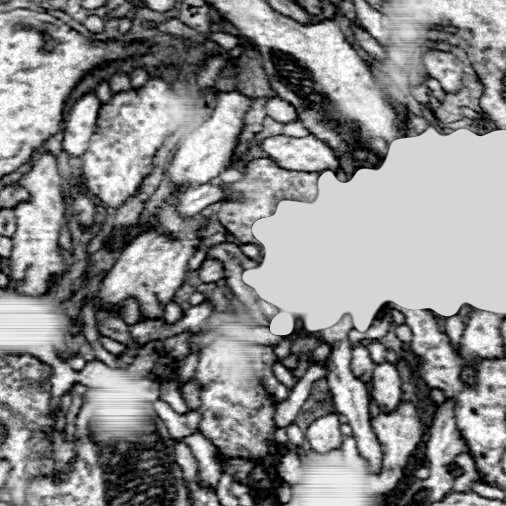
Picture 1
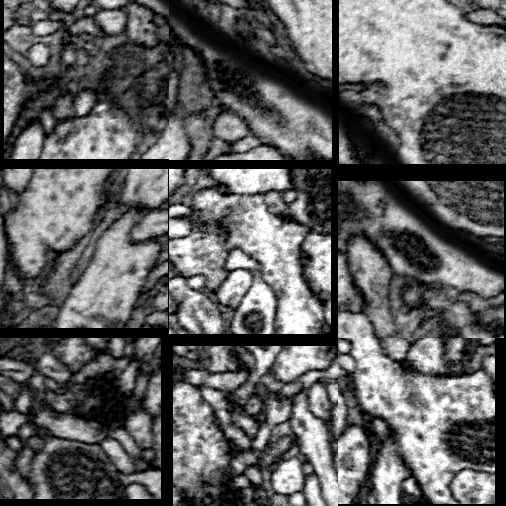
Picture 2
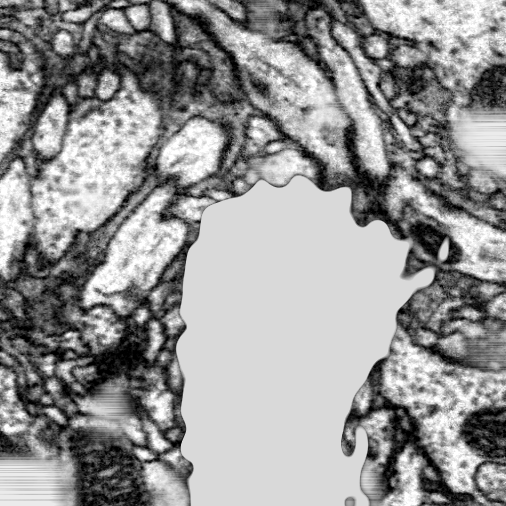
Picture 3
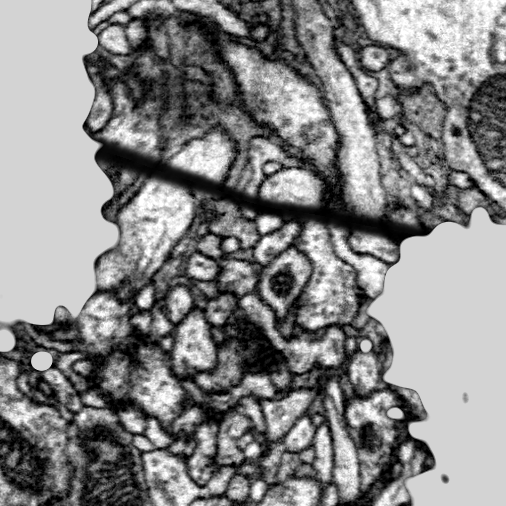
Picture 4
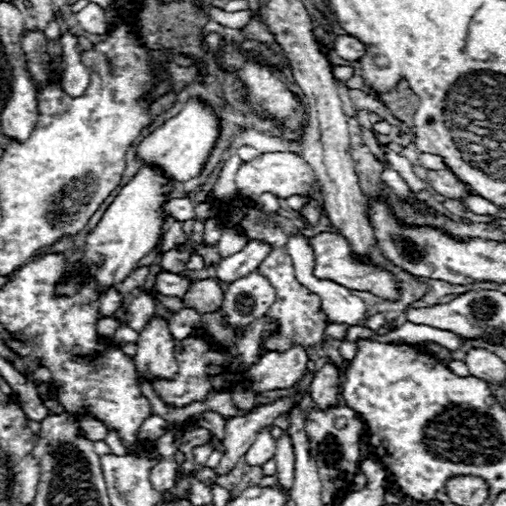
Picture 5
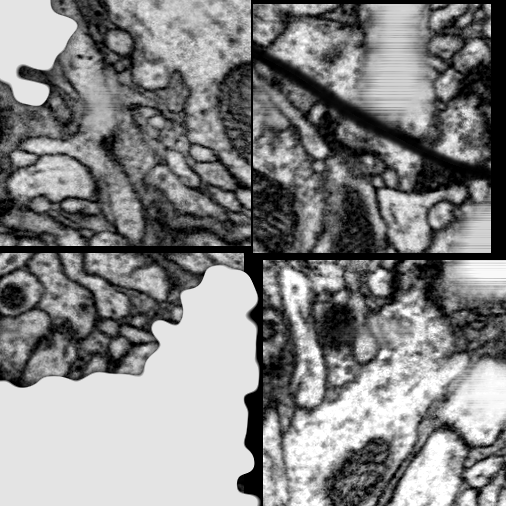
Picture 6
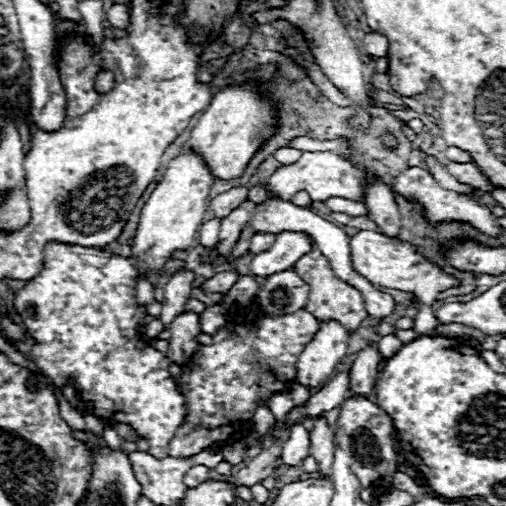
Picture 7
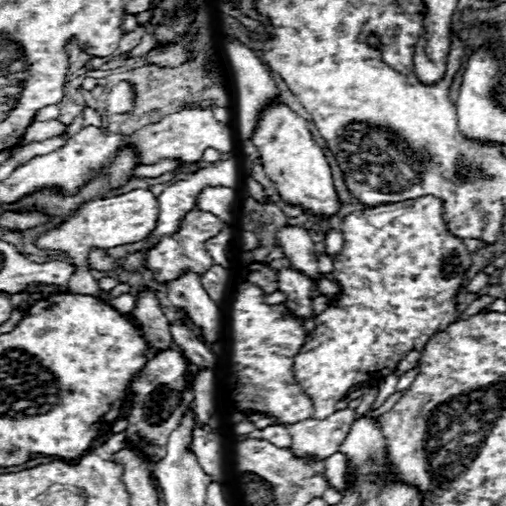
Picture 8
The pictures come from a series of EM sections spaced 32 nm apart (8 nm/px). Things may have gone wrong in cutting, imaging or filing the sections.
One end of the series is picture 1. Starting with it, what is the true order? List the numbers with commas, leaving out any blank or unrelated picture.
1, 2, 3, 4, 5, 6, 7, 8

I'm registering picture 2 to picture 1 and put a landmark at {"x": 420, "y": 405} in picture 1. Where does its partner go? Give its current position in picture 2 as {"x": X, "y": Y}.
{"x": 366, "y": 432}

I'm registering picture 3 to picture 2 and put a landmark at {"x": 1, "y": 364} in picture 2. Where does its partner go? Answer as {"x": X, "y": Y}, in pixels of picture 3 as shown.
{"x": 27, "y": 334}

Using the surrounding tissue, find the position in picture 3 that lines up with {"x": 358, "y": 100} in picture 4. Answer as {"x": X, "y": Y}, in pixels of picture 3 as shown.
{"x": 362, "y": 85}

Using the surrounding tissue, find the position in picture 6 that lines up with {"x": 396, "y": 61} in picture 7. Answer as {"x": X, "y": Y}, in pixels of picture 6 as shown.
{"x": 139, "y": 58}

